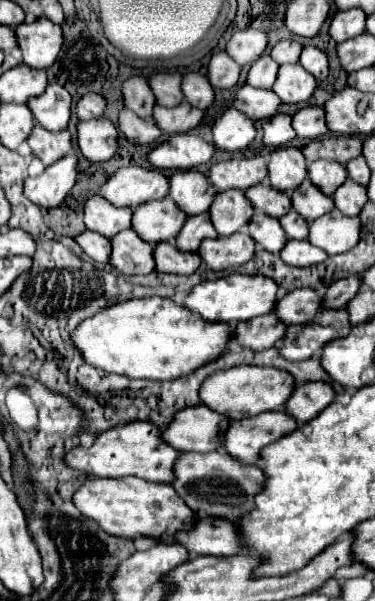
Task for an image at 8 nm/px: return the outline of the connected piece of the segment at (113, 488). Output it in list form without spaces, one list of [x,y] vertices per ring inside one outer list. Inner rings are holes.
[[[89,477],[73,493],[73,505],[81,511],[83,517],[97,521],[105,533],[117,537],[125,535],[127,539],[169,539],[173,533],[181,529],[191,529],[195,523],[195,513],[181,501],[181,497],[177,497],[177,493],[173,493],[171,485],[149,483],[137,477]]]

